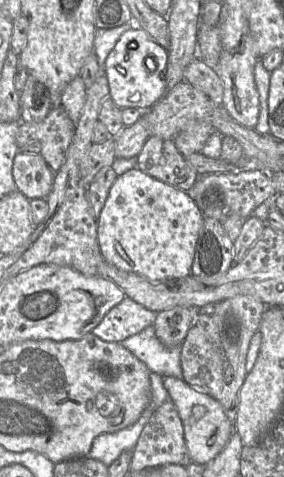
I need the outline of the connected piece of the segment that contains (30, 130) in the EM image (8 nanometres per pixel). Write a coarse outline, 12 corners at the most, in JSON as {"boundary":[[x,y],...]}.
{"boundary":[[63,106],[42,121],[20,122],[21,149],[38,140],[56,173],[66,161],[76,125]]}

